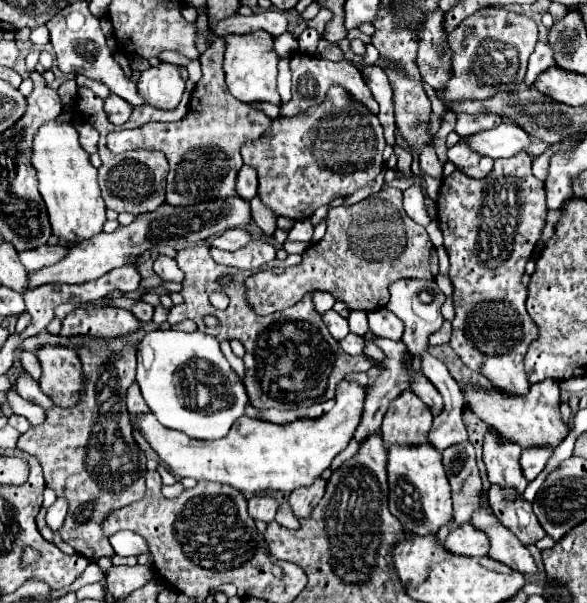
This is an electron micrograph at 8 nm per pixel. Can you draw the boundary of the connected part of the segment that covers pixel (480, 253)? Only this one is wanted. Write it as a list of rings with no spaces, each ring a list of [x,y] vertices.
[[[518,153],[510,159],[496,159],[494,169],[484,179],[468,177],[462,171],[454,171],[450,177],[444,177],[436,201],[436,211],[436,223],[444,235],[444,247],[450,257],[450,281],[454,285],[456,317],[452,321],[450,347],[470,369],[488,375],[494,387],[522,395],[530,387],[522,359],[528,345],[540,333],[538,325],[528,317],[524,307],[526,287],[522,285],[522,275],[524,265],[532,257],[534,245],[546,225],[546,187],[532,175],[530,155]]]

